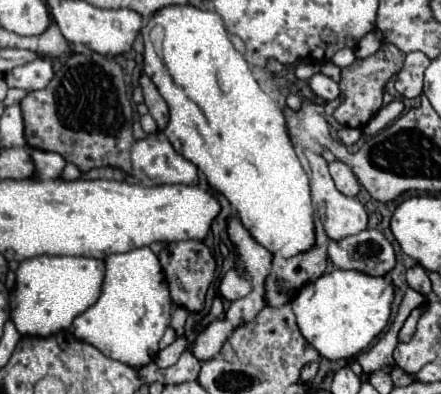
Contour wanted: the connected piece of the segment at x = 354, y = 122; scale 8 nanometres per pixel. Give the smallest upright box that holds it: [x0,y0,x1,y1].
[334,42,404,128]

